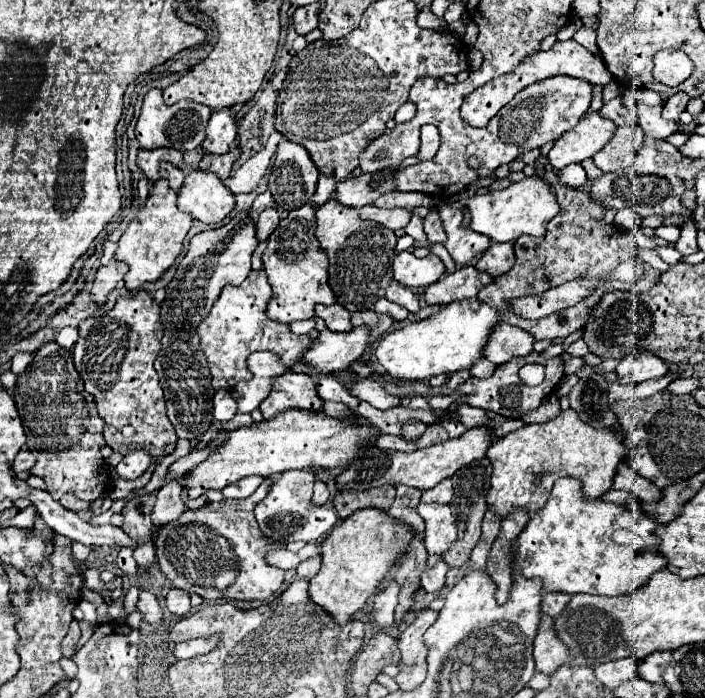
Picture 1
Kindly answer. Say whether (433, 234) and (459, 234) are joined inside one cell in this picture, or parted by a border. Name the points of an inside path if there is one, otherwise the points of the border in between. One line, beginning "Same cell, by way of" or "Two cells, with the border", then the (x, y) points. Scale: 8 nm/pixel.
Two cells, with the border (435, 207), (438, 210), (440, 217), (442, 218), (442, 223), (447, 235), (447, 239), (444, 244)

